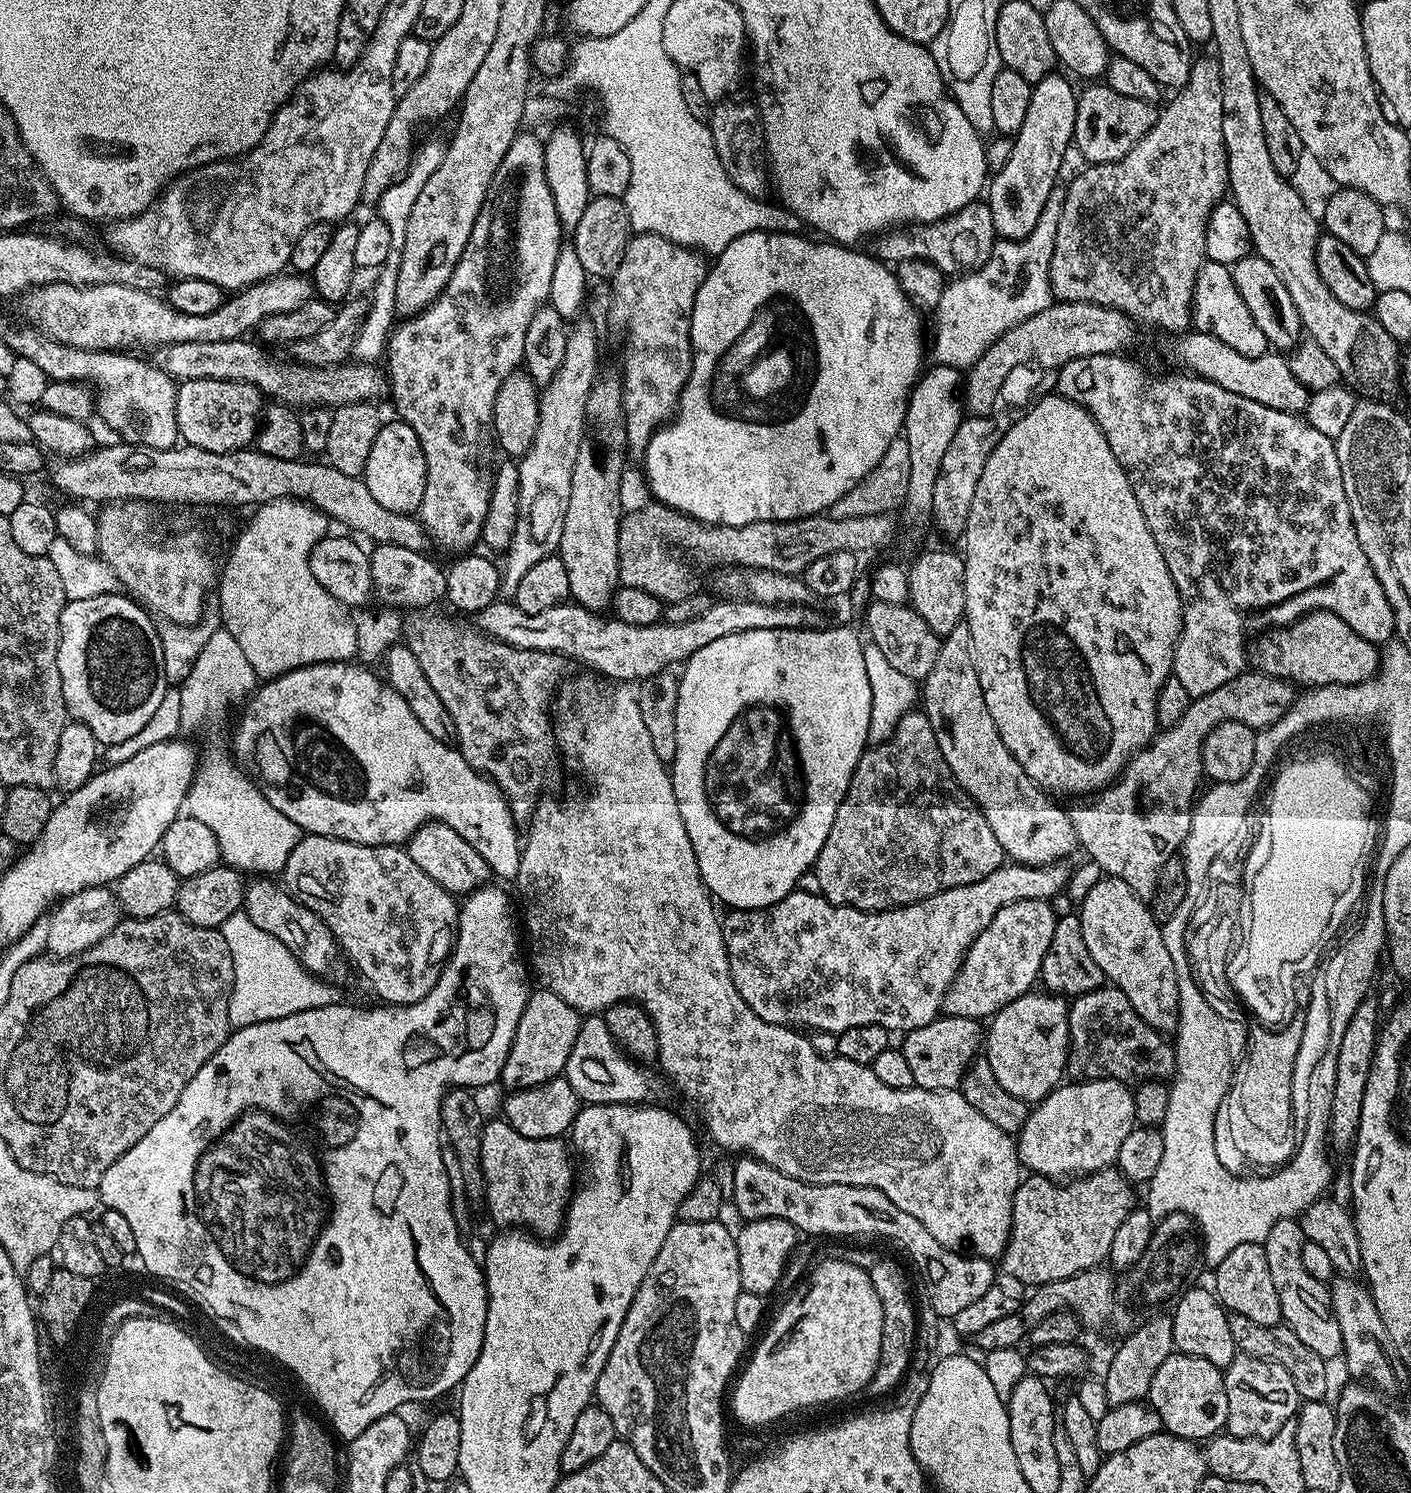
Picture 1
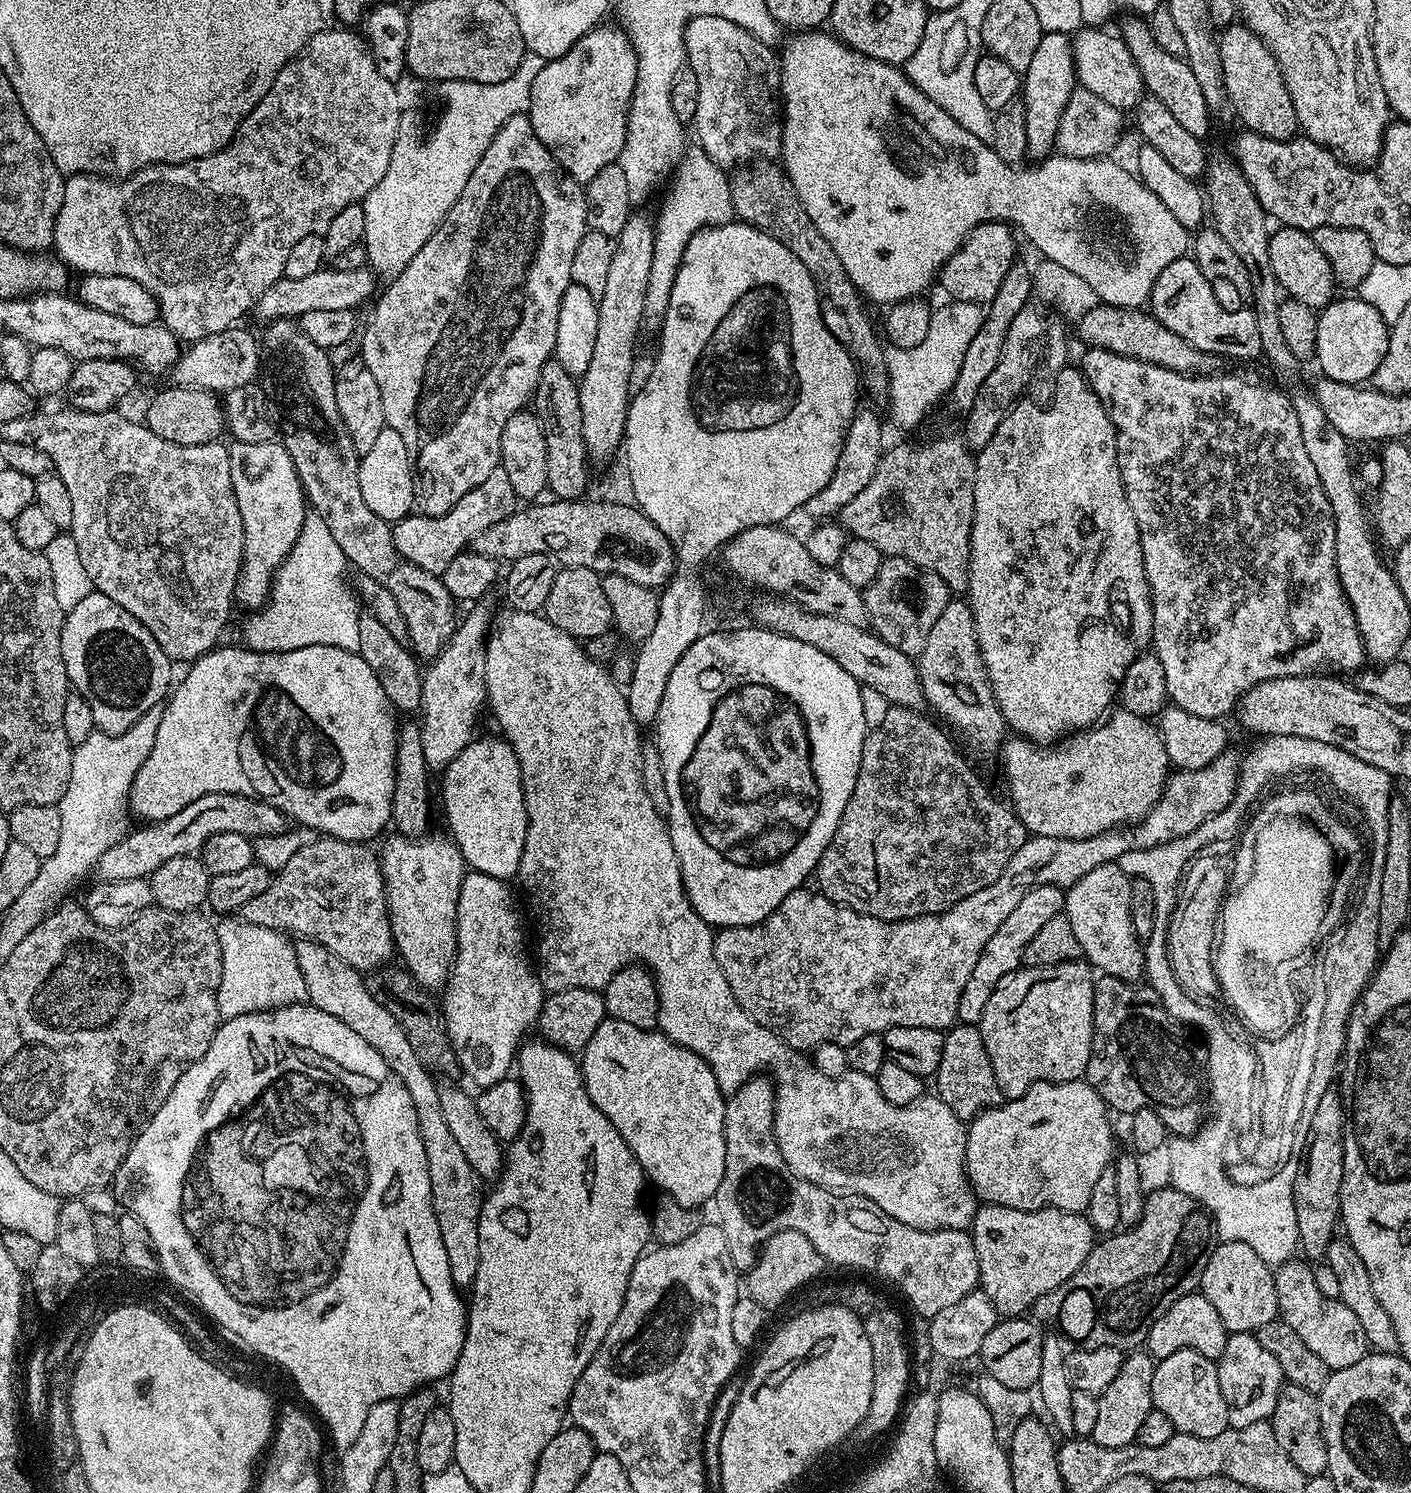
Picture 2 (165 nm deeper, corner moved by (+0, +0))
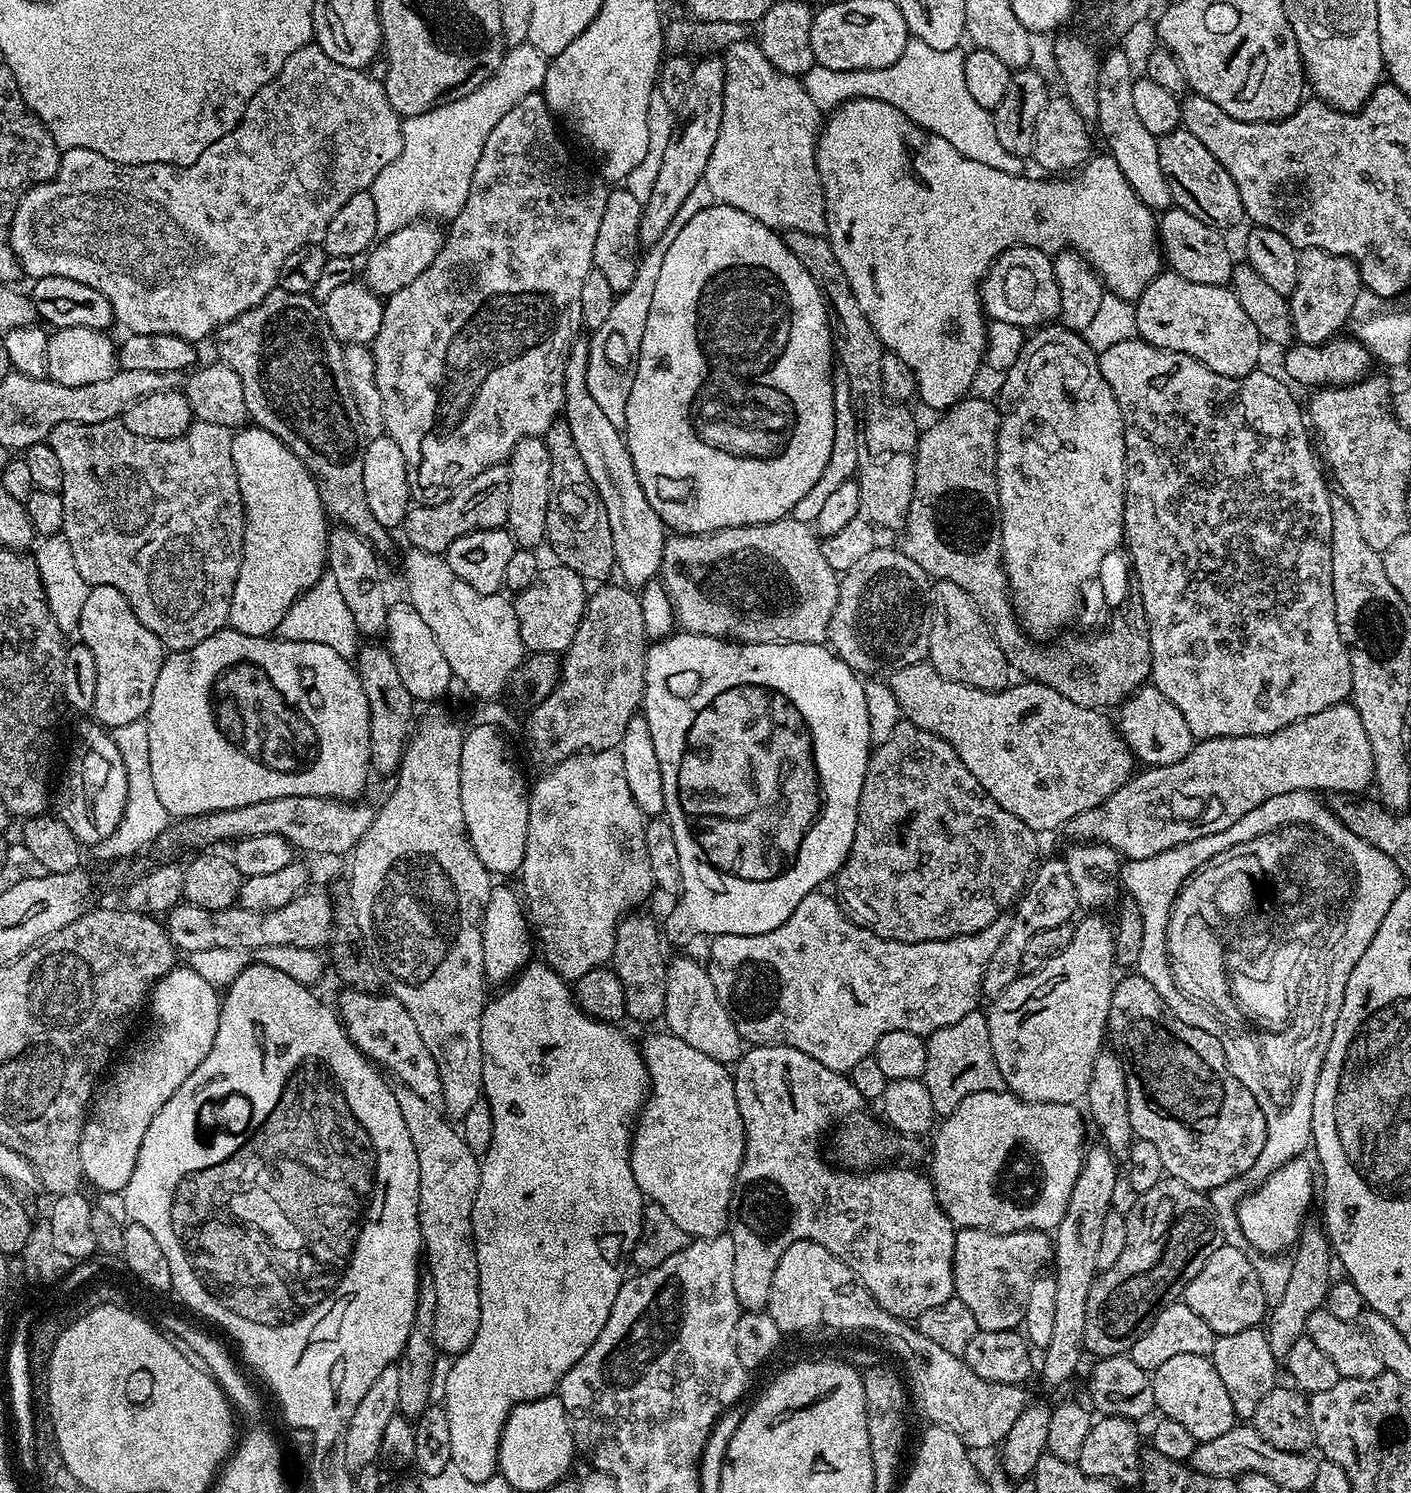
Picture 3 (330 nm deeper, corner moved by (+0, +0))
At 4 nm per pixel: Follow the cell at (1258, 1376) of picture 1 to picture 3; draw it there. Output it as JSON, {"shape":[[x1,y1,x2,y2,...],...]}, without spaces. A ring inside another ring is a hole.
{"shape":[[1257,1326,1238,1330,1238,1334,1217,1336,1210,1359,1214,1370,1218,1370,1218,1378,1222,1378,1222,1386,1226,1386,1226,1394,1230,1394,1230,1402,1234,1406,1237,1417,1251,1418,1254,1410,1258,1410,1258,1402,1262,1402,1262,1398,1266,1398,1266,1394,1270,1394,1270,1390,1277,1387,1276,1364,1278,1364,1278,1357,1274,1354,1274,1350,1270,1350,1268,1334,1263,1327]]}

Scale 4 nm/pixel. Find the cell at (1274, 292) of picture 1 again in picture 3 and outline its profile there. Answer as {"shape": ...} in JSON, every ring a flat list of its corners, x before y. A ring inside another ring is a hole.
{"shape":[[1175,206,1167,209,1158,220,1158,239,1167,267,1190,282,1227,285,1231,281,1234,259,1232,260,1232,252,1228,249,1224,236,1221,229,1214,228,1194,218,1194,214,1186,214,1186,210]]}

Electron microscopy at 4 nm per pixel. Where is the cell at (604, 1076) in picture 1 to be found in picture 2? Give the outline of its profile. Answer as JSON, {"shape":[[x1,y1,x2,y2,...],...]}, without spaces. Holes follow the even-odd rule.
{"shape":[[606,1018,598,1026,598,1030,594,1030,590,1042,586,1042,586,1046,582,1049,582,1055,579,1057,578,1063,580,1072,584,1076,586,1094,590,1094,590,1102,594,1102,594,1106,598,1106,598,1110,602,1110,602,1114,606,1114,606,1118,610,1118,614,1130,618,1130,618,1134,622,1134,622,1138,630,1146,634,1158,640,1163,640,1169,643,1170,645,1177,651,1183,653,1180,661,1188,659,1191,663,1195,674,1198,674,1202,678,1202,682,1206,699,1209,700,1204,706,1203,707,1200,709,1203,715,1197,718,1186,722,1182,722,1170,726,1170,726,1138,724,1137,726,1093,718,1086,718,1078,714,1078,714,1070,710,1070,710,1066,698,1054,686,1050,680,1044,675,1044,663,1032,651,1028,630,1026,630,1022,622,1022,611,1018]]}

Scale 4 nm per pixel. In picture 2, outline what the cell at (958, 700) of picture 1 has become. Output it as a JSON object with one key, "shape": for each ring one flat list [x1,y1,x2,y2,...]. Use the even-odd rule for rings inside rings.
{"shape":[[949,599,946,610,942,610,938,622,934,622,934,630,930,630,930,638,926,638,918,667,927,707,933,708,931,711,959,737,962,744,964,739,963,747,980,756,999,753,1006,739,1006,725,982,662,972,607,963,599]]}

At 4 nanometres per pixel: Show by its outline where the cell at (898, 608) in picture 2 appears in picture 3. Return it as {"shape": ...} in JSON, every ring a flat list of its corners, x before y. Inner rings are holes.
{"shape":[[877,546,874,550,870,550,870,554,866,554,866,558,860,559,855,566,850,566,850,570,840,576,840,589,838,590,838,602,834,606,834,614,830,618,830,626,828,627,827,643,833,652,839,656,842,662,846,662,846,666,850,666,853,672,857,674,880,674,883,668,887,670,895,670,905,668,911,664,918,664,928,660,928,647,930,646,930,630,932,629,932,606,930,603,930,578,922,570,922,566,918,566,918,562,914,562,910,558,906,558,906,554,900,551,899,547,884,548]]}

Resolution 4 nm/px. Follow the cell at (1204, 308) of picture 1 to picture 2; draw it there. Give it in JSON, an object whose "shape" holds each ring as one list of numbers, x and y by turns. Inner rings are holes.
{"shape":[[1191,255,1170,262,1158,282,1154,282,1150,297,1150,312,1166,330,1174,330,1178,338,1186,338,1190,346,1207,352,1210,356,1219,356,1232,360,1252,360,1261,355,1260,338,1256,313,1251,307,1223,308,1216,297,1213,281,1202,274]]}

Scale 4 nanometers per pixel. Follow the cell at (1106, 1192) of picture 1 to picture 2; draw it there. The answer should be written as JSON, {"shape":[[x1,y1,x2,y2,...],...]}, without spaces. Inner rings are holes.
{"shape":[[981,1203,976,1210,976,1217,972,1220,970,1235,974,1242,974,1250,978,1254,978,1270,980,1271,979,1287,994,1302,997,1313,1004,1318,1020,1318,1031,1309,1032,1304,1038,1298,1042,1298,1042,1294,1050,1294,1058,1286,1062,1286,1072,1277,1074,1270,1078,1270,1078,1266,1082,1266,1082,1262,1086,1262,1086,1258,1090,1254,1094,1243,1094,1229,1087,1215,1079,1212,1067,1212,1066,1210,1058,1210,1057,1208,1039,1208,1033,1212,1026,1210,1014,1210,1006,1206,998,1206,997,1204]]}

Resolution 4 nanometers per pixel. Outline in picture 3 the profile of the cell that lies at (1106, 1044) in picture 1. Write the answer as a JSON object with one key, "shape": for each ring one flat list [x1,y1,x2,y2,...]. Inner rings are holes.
{"shape":[[1133,974,1133,976,1124,976,1121,980,1119,977,1115,981,1112,997,1110,998,1110,1014,1108,1015,1106,1040,1110,1045,1111,1051,1116,1053,1124,1071,1126,1090,1130,1098,1130,1126,1132,1131,1139,1139,1151,1142,1156,1147,1158,1154,1162,1158,1164,1171,1171,1179,1181,1180,1186,1182,1186,1186,1190,1186,1199,1192,1207,1193,1209,1190,1218,1189,1223,1184,1235,1181,1237,1179,1235,1176,1240,1176,1243,1172,1245,1175,1251,1171,1268,1137,1268,1123,1258,1106,1258,1102,1254,1098,1254,1094,1249,1088,1242,1086,1240,1077,1236,1073,1228,1069,1228,1063,1222,1050,1222,1042,1218,1042,1218,1038,1213,1032,1207,1032,1201,1028,1194,1027,1192,1024,1182,1022,1182,1018,1178,1018,1169,1010,1167,1002,1158,994,1158,990,1154,990,1154,986,1150,986,1150,982,1146,982,1144,976]]}

